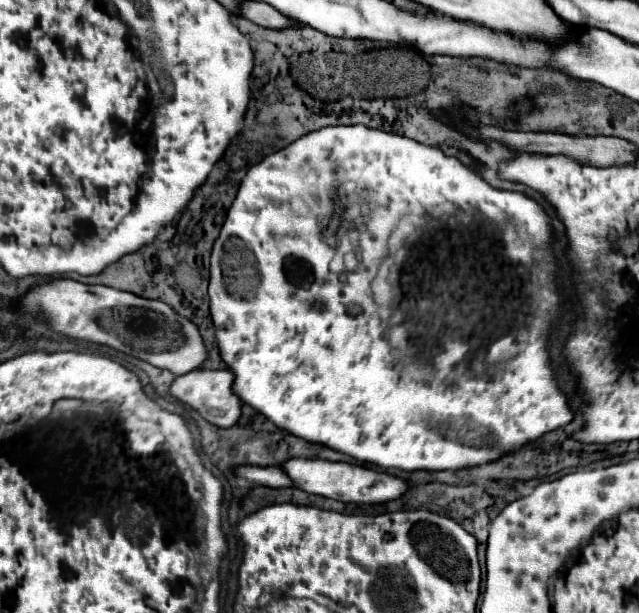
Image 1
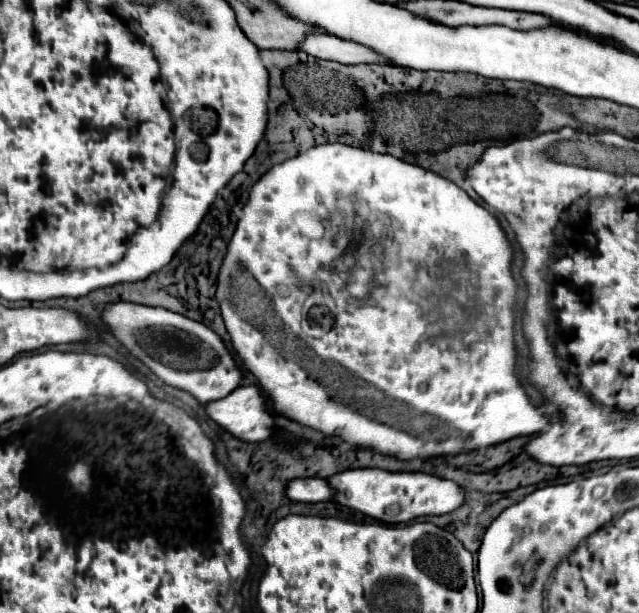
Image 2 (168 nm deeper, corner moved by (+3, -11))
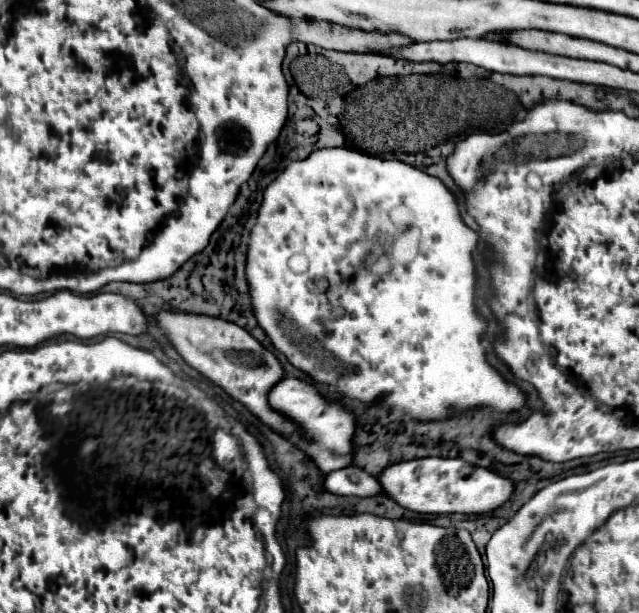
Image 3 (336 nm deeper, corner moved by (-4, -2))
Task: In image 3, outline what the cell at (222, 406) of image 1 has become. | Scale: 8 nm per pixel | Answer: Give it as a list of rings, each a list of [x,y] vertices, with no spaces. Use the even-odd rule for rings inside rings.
[[[284,377],[280,383],[276,383],[276,387],[272,387],[272,391],[268,391],[268,405],[280,411],[280,415],[288,415],[288,419],[296,423],[298,431],[282,437],[300,449],[322,473],[330,473],[352,463],[350,439],[354,435],[354,417],[342,405],[326,403],[314,385],[294,377]]]

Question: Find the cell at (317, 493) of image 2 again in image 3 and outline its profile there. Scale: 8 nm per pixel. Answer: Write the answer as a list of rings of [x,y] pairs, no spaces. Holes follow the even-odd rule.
[[[358,467],[330,471],[324,475],[322,485],[328,493],[334,495],[356,495],[356,497],[380,495],[380,483],[376,481],[376,477]]]

